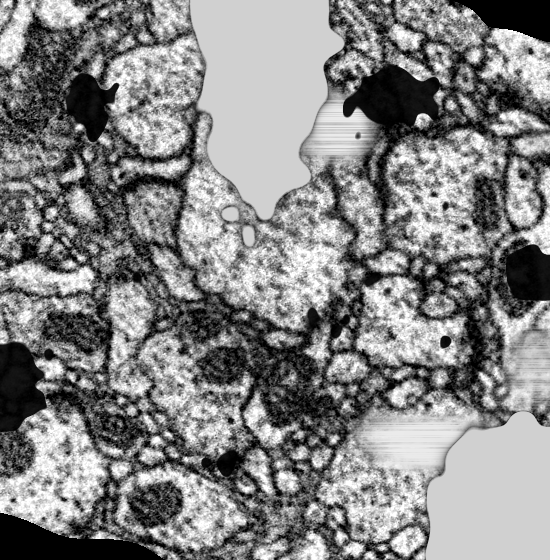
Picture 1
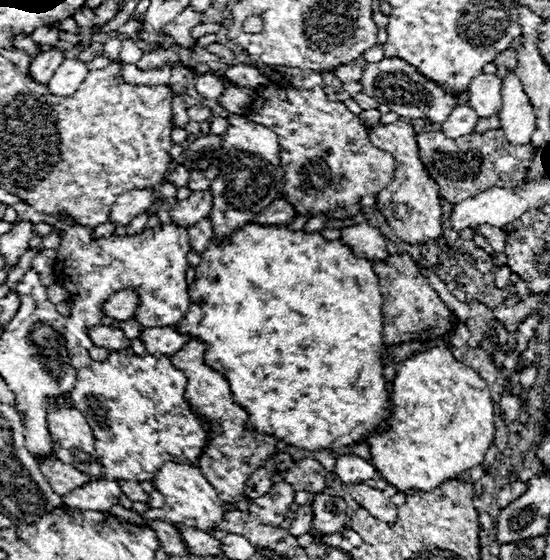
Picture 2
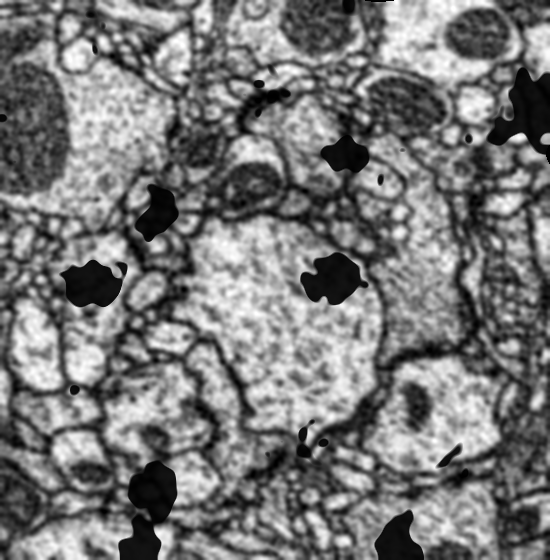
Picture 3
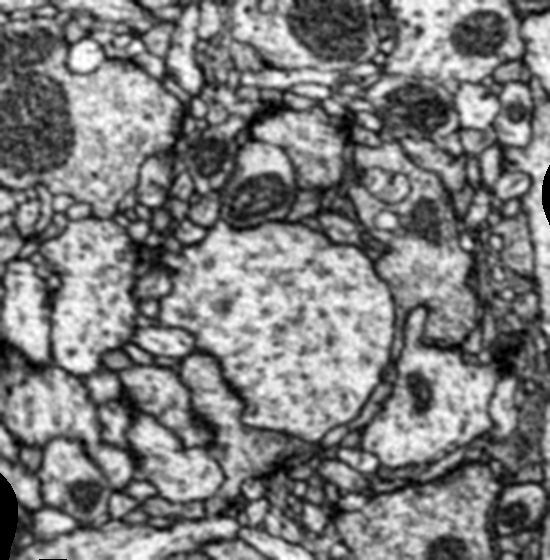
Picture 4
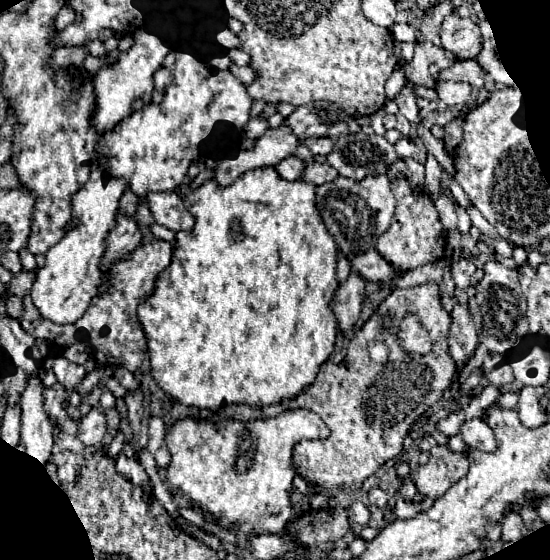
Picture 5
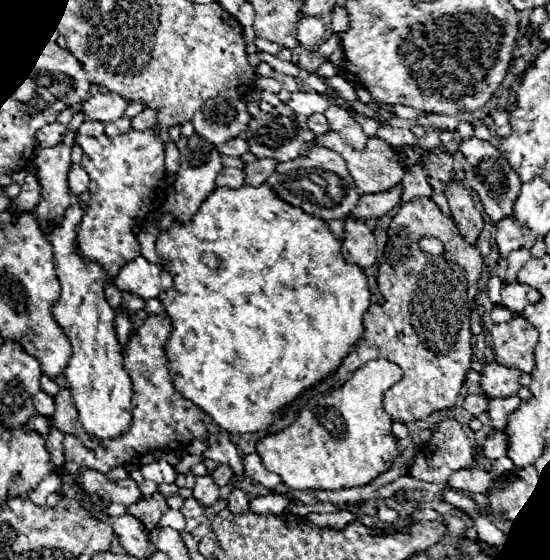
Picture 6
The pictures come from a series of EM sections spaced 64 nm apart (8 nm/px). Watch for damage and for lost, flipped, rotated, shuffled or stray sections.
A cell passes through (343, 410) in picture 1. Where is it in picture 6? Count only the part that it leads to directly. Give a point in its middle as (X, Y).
(235, 148)

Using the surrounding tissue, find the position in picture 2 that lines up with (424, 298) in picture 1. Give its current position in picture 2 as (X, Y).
(126, 310)

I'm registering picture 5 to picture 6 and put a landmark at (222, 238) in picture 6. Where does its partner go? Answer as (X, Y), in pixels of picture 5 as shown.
(256, 211)

